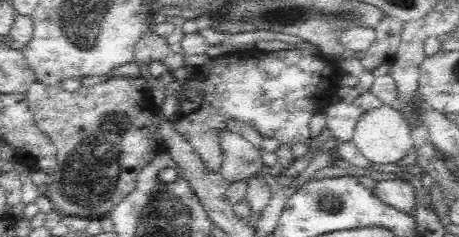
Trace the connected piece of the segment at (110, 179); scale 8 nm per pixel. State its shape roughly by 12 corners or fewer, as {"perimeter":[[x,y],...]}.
{"perimeter":[[132,77],[32,83],[56,149],[45,196],[108,216],[158,152],[160,106]]}

